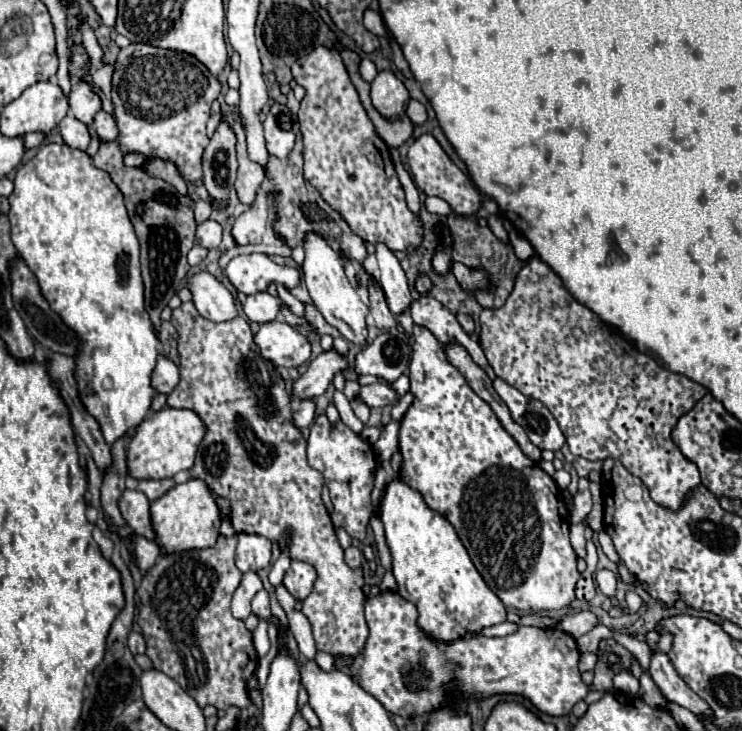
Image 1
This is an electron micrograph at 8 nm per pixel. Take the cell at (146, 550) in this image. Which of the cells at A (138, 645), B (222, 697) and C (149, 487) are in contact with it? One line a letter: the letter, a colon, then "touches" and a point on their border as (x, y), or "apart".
A: apart
B: touches (152, 566)
C: apart

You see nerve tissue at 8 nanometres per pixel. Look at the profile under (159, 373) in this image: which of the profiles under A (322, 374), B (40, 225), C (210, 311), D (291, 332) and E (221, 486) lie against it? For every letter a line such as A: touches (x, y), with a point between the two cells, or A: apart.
A: apart
B: touches (152, 372)
C: apart
D: apart
E: touches (178, 380)

